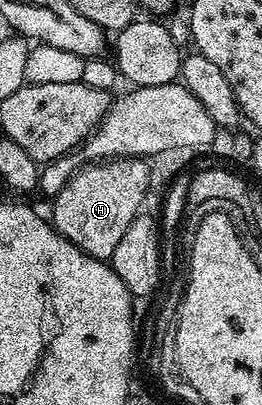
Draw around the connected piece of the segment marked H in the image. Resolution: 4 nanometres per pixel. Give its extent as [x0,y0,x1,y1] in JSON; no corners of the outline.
[49,157,151,262]

